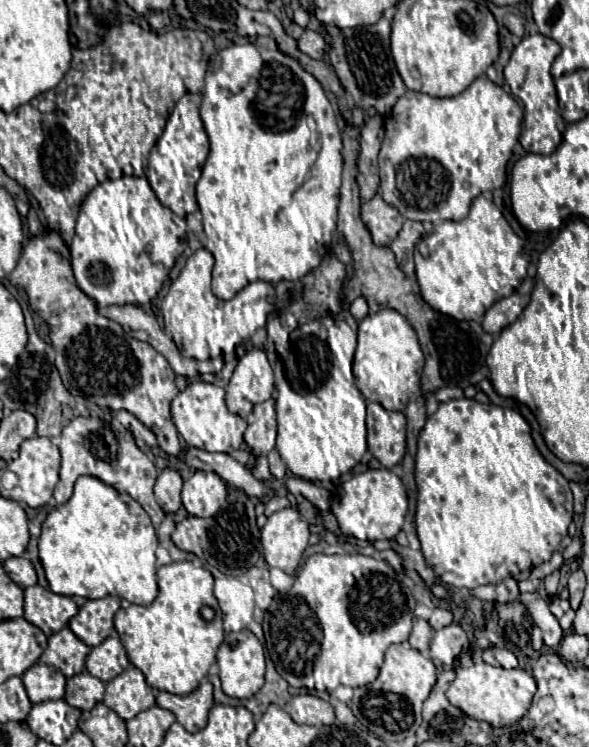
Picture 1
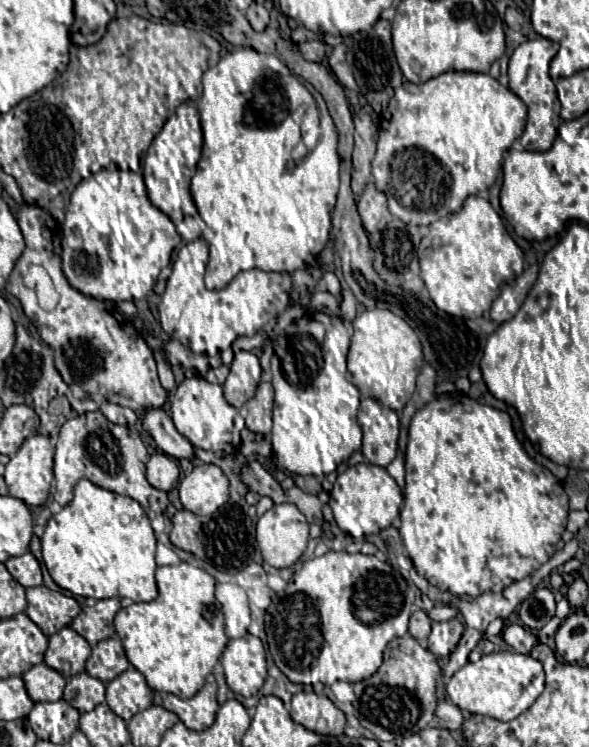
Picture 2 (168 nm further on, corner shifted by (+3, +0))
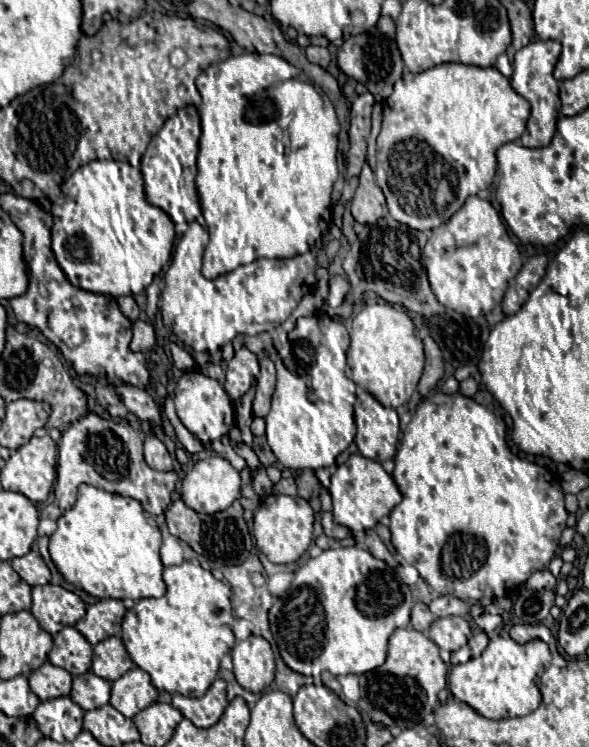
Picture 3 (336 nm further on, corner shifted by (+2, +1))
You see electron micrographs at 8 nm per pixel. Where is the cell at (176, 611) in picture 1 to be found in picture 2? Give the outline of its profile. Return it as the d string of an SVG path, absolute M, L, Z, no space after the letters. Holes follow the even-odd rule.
M182 561L174 567L158 567L156 583L160 589L158 599L150 603L134 603L130 607L120 609L114 619L114 627L124 645L128 661L146 677L150 689L158 693L166 691L176 697L188 699L194 693L198 693L198 689L202 689L202 685L206 683L206 677L212 673L214 665L218 663L228 643L228 637L224 633L222 605L214 597L214 577L190 563Z

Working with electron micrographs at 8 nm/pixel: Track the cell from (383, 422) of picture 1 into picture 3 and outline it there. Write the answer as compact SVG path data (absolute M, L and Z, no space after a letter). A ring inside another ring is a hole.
M357 388L355 424L357 424L355 444L365 458L381 464L395 456L399 440L397 412L393 408L381 406L363 388Z

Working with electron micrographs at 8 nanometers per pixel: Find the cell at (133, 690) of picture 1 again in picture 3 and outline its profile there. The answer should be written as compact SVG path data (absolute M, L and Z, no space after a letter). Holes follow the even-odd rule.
M131 668L111 684L111 706L131 718L157 700L157 690L151 678L141 668Z

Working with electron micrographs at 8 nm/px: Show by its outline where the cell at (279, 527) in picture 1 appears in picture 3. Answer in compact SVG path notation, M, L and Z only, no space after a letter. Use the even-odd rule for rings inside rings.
M267 496L255 512L253 536L259 550L275 564L295 562L313 540L313 510L299 496Z

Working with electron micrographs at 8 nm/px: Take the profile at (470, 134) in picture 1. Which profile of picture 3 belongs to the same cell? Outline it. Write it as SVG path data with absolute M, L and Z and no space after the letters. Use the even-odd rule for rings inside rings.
M439 64L419 74L405 72L385 102L383 126L377 136L375 178L387 198L389 214L415 230L443 226L463 206L467 196L491 186L497 170L497 150L521 138L527 118L529 102L519 96L509 80L495 68Z

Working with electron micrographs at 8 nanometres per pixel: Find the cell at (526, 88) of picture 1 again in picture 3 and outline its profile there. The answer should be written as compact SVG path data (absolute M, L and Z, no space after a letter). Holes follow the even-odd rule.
M537 40L515 54L511 86L531 104L531 118L527 122L525 136L521 136L521 144L527 148L541 148L553 140L561 107L558 81L553 78L553 68L559 58L559 52L561 44L557 40Z

